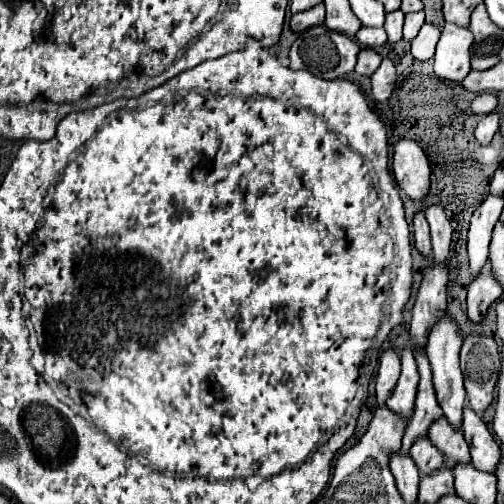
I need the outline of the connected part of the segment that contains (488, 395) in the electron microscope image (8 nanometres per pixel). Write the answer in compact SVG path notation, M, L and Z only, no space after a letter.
M486 334L466 336L460 352L460 368L470 408L474 408L474 412L484 412L492 402L500 372L500 352L496 340Z

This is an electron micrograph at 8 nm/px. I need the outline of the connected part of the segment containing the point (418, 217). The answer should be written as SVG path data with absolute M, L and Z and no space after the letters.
M418 210L412 218L414 224L414 240L416 240L416 250L422 252L424 256L430 254L430 230L428 230L428 222L422 210Z

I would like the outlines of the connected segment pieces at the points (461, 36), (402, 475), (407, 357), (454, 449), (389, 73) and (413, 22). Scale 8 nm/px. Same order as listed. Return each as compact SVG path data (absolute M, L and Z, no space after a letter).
M446 24L442 28L436 54L434 54L434 74L444 80L462 82L470 68L470 48L472 32L468 28Z
M392 452L390 454L390 472L396 478L396 486L404 498L404 502L416 500L418 496L418 480L420 480L420 470L416 468L414 460L408 454Z
M404 348L400 354L400 360L402 360L402 374L400 374L392 394L388 396L386 404L390 408L394 408L394 412L406 416L406 420L408 420L412 416L414 396L416 396L416 386L418 386L418 370L416 370L412 348Z
M446 416L436 418L434 424L430 426L428 434L430 434L430 440L432 440L434 444L438 444L438 448L444 452L444 456L446 456L444 464L446 464L448 468L452 468L456 462L466 462L466 460L470 460L470 448L468 448L468 444L466 444L464 436L462 436L462 430L454 428L454 426L446 420Z
M384 58L380 68L370 76L372 80L372 94L378 102L384 102L390 98L394 86L396 86L396 68L394 62L390 58Z
M424 12L406 14L406 22L404 22L404 40L414 40L416 34L420 32L422 24L424 24Z

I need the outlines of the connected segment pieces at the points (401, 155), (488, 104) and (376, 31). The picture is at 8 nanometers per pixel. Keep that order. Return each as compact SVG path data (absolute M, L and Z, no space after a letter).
M400 138L394 142L392 172L398 186L412 198L420 200L430 188L430 164L416 140Z
M482 92L482 94L476 94L476 98L472 100L472 110L476 114L488 114L490 110L494 110L496 106L496 98L494 94L490 92Z
M360 28L356 32L356 40L366 48L376 48L386 42L386 32L384 28Z

